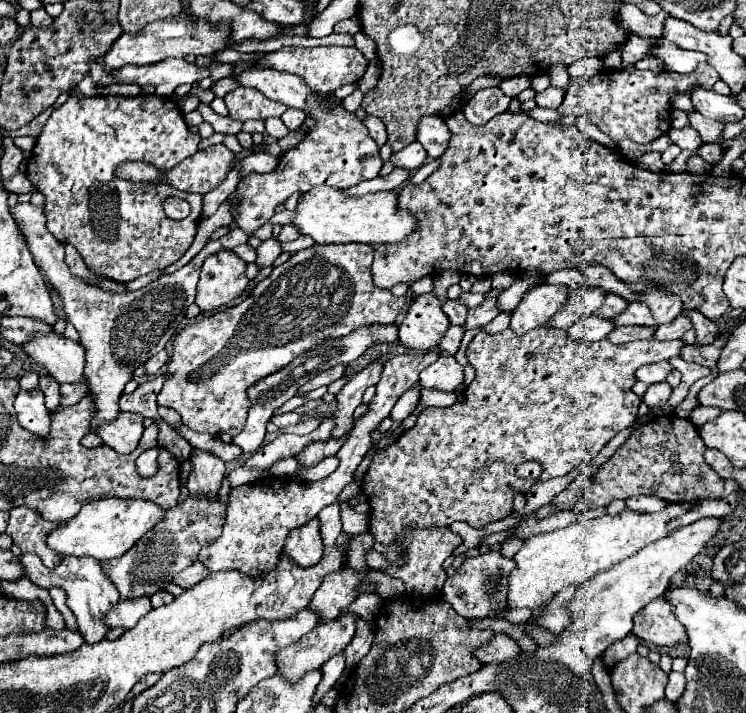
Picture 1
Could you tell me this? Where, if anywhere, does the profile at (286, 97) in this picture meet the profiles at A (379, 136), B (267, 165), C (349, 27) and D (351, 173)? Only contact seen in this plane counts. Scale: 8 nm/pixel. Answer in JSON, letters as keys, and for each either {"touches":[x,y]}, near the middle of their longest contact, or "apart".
{"A":"apart","B":"apart","C":"apart","D":{"touches":[306,102]}}

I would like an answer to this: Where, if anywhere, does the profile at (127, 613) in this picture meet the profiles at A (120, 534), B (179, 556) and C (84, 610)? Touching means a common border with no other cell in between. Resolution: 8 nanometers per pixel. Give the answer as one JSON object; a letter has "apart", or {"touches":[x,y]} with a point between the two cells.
{"A":"apart","B":{"touches":[136,599]},"C":{"touches":[110,611]}}

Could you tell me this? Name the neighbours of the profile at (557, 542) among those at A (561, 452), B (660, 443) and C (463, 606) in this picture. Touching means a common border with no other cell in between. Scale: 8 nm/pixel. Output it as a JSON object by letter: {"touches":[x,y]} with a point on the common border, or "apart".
{"A":"apart","B":{"touches":[681,501]},"C":{"touches":[507,583]}}

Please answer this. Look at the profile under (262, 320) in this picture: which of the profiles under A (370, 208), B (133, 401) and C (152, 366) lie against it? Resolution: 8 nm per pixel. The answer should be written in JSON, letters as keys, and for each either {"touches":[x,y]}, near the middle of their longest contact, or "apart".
{"A":{"touches":[346,243]},"B":{"touches":[160,389]},"C":{"touches":[166,363]}}

